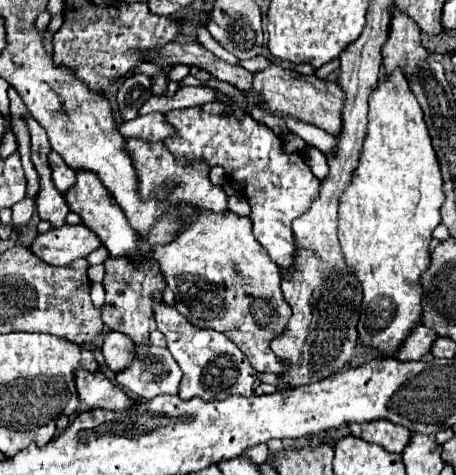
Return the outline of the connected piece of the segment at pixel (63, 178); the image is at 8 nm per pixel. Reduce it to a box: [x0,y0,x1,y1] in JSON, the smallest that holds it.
[49,152,75,194]

